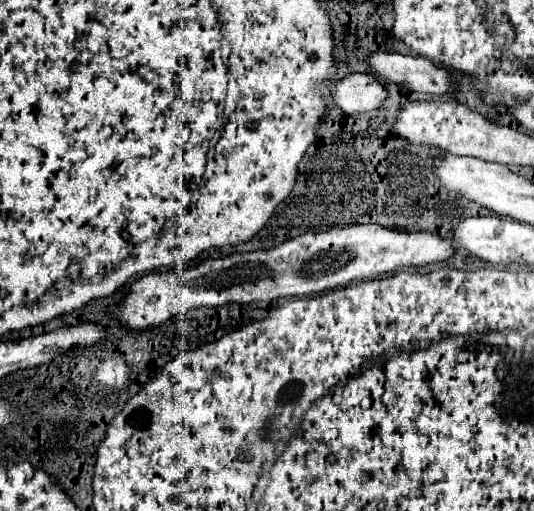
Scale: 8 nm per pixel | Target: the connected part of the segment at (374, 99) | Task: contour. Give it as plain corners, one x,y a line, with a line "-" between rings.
348,73
330,85
330,93
336,105
348,115
372,111
388,95
382,83
370,73

